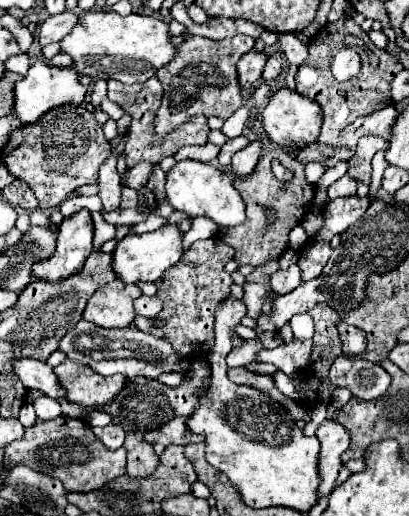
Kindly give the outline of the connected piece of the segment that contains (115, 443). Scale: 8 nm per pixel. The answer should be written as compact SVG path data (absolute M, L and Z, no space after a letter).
M116 424L106 427L93 427L94 434L108 446L108 448L120 448L124 444L124 430Z

